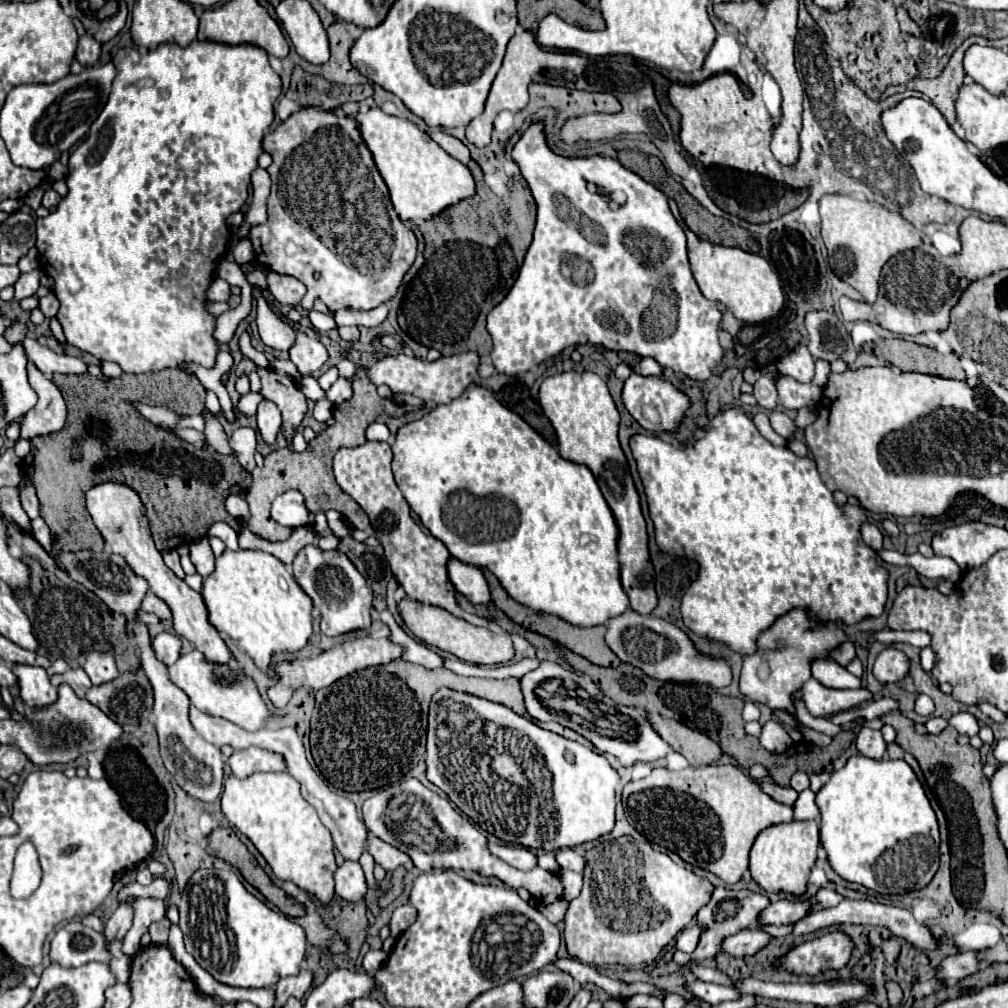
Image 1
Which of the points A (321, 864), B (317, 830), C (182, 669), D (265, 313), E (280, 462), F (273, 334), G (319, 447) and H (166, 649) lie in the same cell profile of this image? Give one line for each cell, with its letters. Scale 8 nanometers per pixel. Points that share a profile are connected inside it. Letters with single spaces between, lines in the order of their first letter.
A B
C
D F
E G
H

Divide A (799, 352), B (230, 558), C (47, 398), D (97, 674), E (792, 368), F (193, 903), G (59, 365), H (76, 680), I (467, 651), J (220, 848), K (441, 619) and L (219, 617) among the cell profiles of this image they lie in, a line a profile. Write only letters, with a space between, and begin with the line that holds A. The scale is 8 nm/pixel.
A E
B L
C
D
F
G
H
I K
J

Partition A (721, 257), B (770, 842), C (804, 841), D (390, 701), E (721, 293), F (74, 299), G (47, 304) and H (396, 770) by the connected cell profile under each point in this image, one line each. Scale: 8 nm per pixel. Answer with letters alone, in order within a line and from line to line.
A E
B C
D H
F
G

